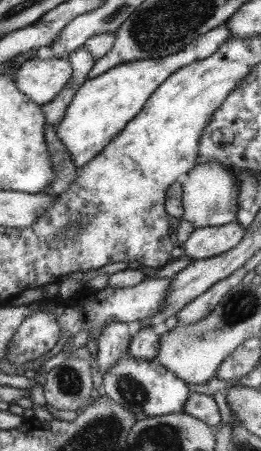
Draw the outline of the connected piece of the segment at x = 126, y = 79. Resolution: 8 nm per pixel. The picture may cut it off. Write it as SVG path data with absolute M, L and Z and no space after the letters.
M222 24L194 38L182 51L168 58L127 62L122 66L114 67L104 75L98 75L82 83L66 108L64 118L56 126L57 136L61 138L62 143L65 143L66 149L70 150L74 163L81 168L85 163L96 158L130 122L137 118L166 79L176 74L182 67L210 58L210 55L215 54L228 41L231 34L230 28Z

